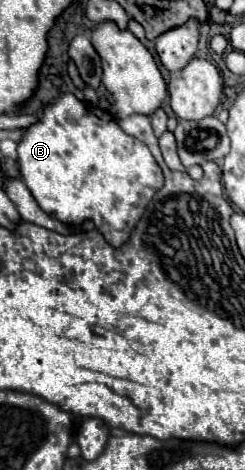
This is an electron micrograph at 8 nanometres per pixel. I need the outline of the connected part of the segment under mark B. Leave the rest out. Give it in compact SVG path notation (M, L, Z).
M63 93L55 103L45 107L43 117L35 125L25 129L21 141L17 143L17 163L25 185L49 217L67 225L91 219L113 247L121 247L129 239L149 199L163 185L163 173L147 145L127 135L109 111L87 105L73 93Z

